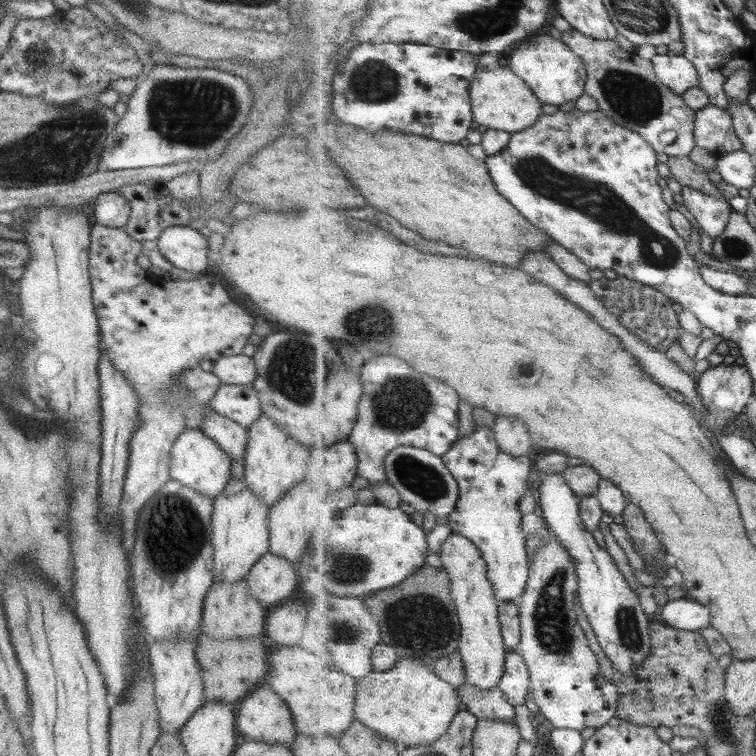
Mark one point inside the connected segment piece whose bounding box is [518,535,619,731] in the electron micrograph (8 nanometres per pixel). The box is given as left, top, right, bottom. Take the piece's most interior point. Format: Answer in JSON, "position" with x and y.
{"position":[570,690]}

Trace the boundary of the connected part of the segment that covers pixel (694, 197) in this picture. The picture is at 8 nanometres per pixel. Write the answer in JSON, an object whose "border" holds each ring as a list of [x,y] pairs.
{"border":[[[684,186],[681,195],[684,206],[707,235],[715,239],[725,232],[734,211],[729,201],[715,192],[706,193],[689,186]]]}

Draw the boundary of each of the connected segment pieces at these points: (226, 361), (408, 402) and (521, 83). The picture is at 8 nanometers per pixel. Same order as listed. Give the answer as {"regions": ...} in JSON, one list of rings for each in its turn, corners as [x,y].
{"regions":[[[[242,353],[213,360],[210,372],[223,384],[251,385],[257,376],[253,359]]],[[[377,356],[367,358],[365,364],[359,367],[363,370],[363,396],[358,410],[358,423],[348,436],[349,442],[355,446],[359,456],[358,475],[366,478],[369,484],[388,482],[385,470],[385,458],[399,446],[413,446],[430,450],[437,456],[444,456],[459,440],[459,394],[455,388],[443,384],[443,380],[435,380],[433,376],[425,376],[417,372],[414,366],[409,366],[405,360],[395,356]]],[[[508,66],[482,68],[471,85],[472,106],[474,106],[475,125],[486,126],[510,133],[531,128],[543,115],[543,104],[526,84],[522,77],[516,76]]]]}

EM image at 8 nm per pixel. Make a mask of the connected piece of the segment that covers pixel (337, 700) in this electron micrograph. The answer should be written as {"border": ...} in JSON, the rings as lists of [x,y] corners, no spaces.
{"border":[[[281,646],[269,656],[267,684],[289,708],[294,728],[305,736],[340,738],[356,718],[358,679],[339,670],[333,656],[327,652],[313,654],[299,646]]]}

